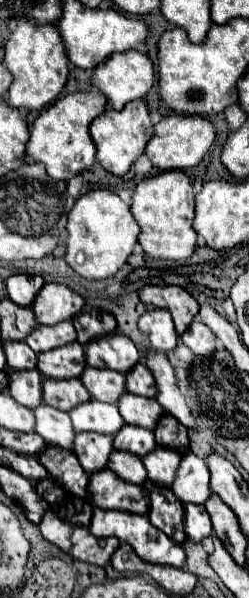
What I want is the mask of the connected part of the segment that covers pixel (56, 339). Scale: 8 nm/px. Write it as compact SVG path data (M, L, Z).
M61 321L55 325L37 325L27 337L25 343L35 351L35 353L43 353L61 345L67 345L71 341L77 339L75 327L71 321Z

